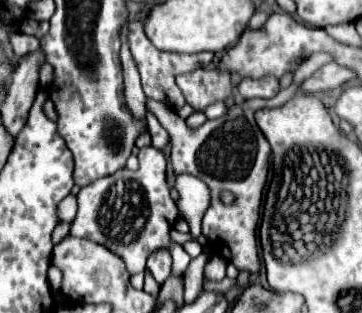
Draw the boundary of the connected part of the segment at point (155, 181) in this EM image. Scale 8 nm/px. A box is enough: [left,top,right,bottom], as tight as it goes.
[70,146,191,275]

